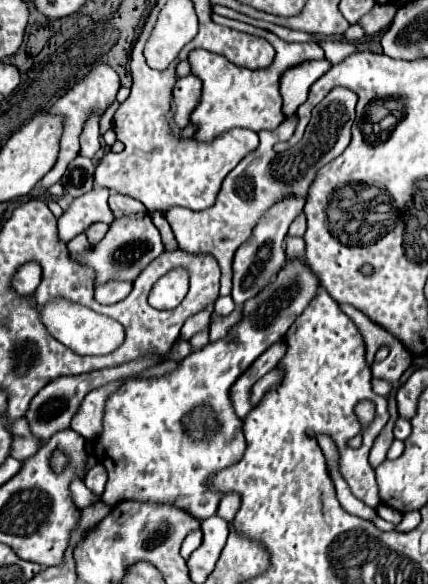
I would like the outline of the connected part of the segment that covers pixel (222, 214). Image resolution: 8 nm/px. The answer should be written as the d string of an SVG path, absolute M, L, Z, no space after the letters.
M324 98L312 112L310 124L306 126L306 134L302 142L292 146L290 150L278 154L273 146L279 142L290 140L290 136L296 130L298 116L286 118L276 130L262 130L258 132L259 146L253 152L254 156L246 156L222 182L216 198L216 204L204 212L192 212L186 208L172 206L164 212L168 224L172 226L172 232L178 240L178 246L186 252L208 252L212 254L220 264L220 296L228 296L232 290L232 260L250 234L254 232L254 226L262 220L266 210L274 206L274 202L280 202L288 196L308 196L308 188L312 180L316 178L316 172L340 156L344 148L350 144L350 126L354 122L354 106L356 102L344 102L342 98Z

